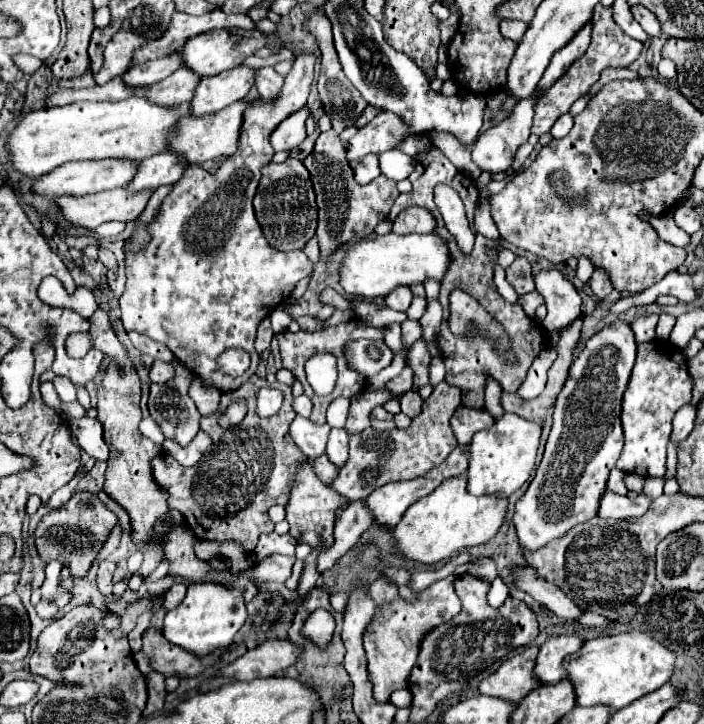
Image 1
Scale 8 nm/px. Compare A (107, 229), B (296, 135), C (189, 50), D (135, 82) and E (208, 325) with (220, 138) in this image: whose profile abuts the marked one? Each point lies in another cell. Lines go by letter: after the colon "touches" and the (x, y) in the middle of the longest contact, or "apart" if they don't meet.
A: apart
B: apart
C: apart
D: apart
E: touches (238, 133)

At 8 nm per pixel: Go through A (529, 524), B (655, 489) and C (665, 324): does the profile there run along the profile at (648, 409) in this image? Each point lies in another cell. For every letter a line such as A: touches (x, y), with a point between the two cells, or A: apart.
A: touches (621, 405)
B: touches (654, 477)
C: touches (661, 339)

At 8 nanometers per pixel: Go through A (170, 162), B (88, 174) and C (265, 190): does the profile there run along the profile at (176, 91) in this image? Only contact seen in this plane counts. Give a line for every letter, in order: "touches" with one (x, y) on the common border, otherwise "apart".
A: apart
B: apart
C: apart

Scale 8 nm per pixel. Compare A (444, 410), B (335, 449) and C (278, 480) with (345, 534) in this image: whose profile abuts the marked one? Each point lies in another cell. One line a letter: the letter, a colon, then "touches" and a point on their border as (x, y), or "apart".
A: touches (356, 500)
B: apart
C: apart

